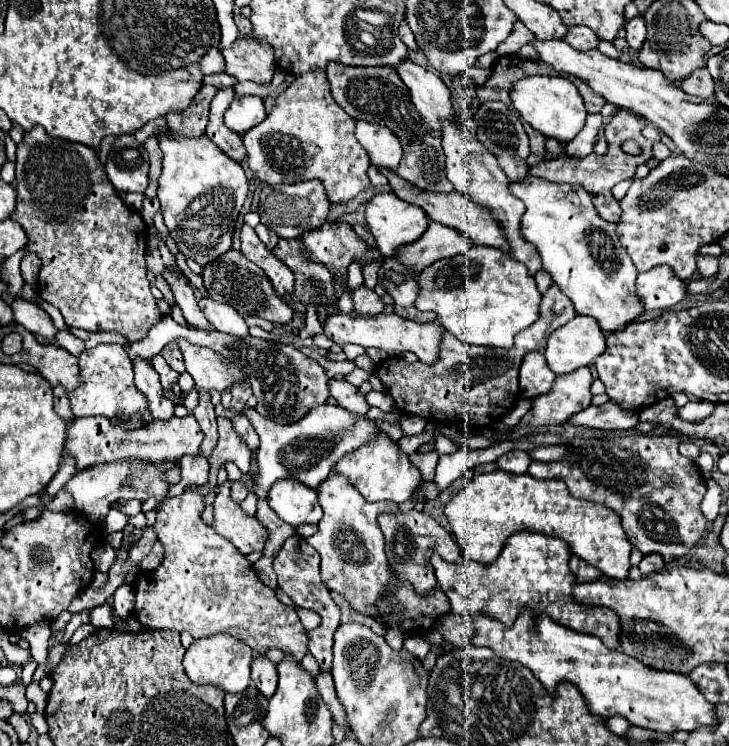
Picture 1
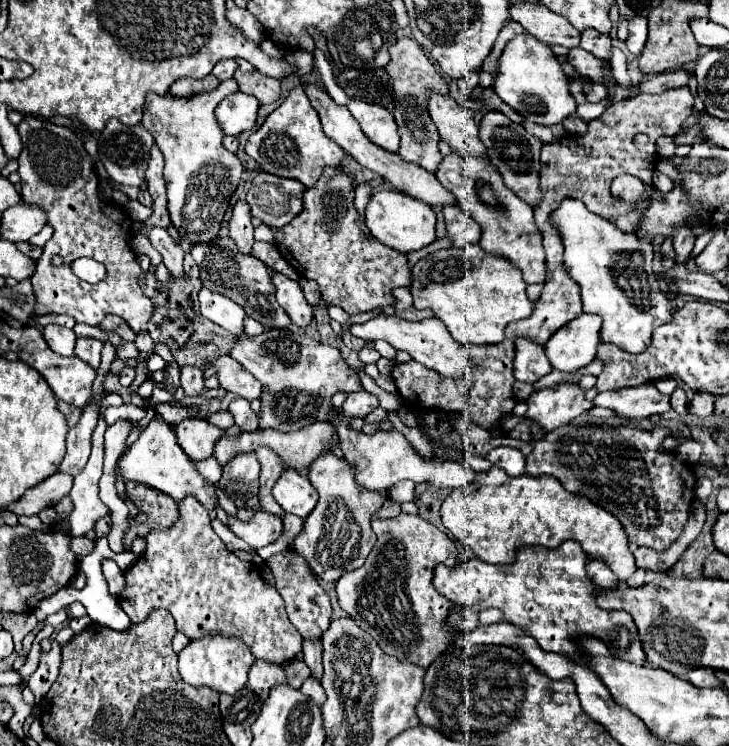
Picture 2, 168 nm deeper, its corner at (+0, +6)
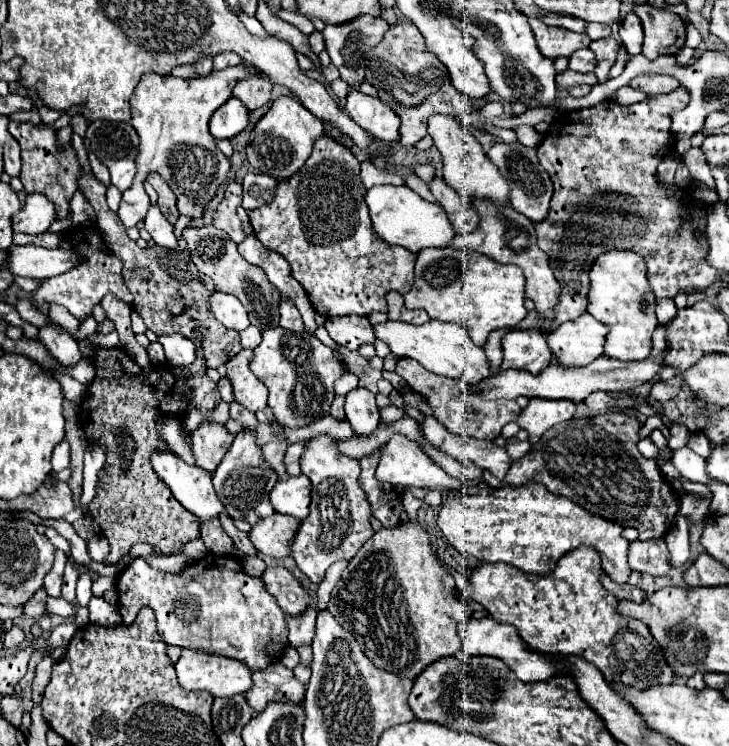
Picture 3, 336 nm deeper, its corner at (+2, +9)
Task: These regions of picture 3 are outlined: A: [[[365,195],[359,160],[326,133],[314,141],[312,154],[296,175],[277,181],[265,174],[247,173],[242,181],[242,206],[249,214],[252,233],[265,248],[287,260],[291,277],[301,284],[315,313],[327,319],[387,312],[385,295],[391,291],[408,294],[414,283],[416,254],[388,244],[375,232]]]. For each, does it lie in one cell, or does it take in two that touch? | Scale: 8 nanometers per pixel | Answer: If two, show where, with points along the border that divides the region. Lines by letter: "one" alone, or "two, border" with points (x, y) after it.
A: two, border (278, 181), (273, 188), (273, 195), (268, 202), (247, 211)

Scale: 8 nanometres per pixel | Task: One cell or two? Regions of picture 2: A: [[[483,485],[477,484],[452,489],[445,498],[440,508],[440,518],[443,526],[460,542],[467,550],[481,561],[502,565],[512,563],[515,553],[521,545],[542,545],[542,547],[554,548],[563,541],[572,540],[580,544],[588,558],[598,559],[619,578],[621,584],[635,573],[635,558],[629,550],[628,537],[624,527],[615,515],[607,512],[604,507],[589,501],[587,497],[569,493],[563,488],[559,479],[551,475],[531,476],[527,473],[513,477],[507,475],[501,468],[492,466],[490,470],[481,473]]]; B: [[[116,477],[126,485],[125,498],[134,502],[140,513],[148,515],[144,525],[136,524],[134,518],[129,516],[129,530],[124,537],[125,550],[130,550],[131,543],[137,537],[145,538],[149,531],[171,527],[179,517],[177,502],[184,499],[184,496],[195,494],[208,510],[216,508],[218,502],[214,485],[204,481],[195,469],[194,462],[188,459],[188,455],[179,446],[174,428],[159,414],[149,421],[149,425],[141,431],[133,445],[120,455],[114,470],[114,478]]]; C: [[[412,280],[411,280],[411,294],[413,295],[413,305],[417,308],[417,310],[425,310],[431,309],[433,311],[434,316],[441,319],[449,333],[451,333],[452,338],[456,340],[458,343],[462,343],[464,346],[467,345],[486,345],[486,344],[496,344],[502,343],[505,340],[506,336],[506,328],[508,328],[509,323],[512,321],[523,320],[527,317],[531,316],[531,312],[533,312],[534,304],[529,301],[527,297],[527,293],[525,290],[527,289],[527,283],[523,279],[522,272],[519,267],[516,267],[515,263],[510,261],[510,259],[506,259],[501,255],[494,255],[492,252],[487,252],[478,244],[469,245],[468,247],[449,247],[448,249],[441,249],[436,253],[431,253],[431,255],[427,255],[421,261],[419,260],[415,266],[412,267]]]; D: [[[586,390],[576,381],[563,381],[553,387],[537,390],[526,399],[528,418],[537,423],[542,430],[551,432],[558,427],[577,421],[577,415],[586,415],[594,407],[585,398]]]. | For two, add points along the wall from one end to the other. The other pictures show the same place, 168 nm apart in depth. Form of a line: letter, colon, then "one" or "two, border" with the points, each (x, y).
A: one
B: two, border (126, 485), (146, 485), (153, 489), (161, 490), (176, 502)
C: one
D: one

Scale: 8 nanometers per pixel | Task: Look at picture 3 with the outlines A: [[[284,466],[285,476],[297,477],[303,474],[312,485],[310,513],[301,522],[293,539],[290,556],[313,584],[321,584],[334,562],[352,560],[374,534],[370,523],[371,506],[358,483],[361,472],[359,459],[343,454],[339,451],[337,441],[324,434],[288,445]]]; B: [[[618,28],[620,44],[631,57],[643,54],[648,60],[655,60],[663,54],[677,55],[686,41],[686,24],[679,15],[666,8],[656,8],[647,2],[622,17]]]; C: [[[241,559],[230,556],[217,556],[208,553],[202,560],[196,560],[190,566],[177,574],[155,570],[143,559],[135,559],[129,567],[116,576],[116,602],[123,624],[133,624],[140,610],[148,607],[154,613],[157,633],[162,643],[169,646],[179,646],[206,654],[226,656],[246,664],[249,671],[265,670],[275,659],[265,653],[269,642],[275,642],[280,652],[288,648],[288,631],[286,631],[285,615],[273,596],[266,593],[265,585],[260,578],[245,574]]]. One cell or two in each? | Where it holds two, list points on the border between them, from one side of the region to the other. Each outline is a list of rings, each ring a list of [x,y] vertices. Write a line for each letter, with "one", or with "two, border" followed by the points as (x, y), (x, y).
A: two, border (306, 441), (299, 458), (299, 466), (302, 473)
B: two, border (634, 12), (643, 32), (642, 53)
C: one

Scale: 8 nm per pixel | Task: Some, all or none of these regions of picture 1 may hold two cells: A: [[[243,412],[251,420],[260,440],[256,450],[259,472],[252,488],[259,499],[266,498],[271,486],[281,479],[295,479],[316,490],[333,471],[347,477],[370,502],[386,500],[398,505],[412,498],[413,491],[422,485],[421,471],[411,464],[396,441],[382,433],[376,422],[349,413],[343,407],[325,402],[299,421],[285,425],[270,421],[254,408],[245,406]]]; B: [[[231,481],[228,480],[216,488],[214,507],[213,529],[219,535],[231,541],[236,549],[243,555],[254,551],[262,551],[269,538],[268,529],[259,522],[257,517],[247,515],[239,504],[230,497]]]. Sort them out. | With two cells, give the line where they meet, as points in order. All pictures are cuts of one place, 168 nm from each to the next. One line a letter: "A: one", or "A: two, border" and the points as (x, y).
A: two, border (381, 434), (374, 439), (369, 439), (353, 451), (347, 452), (334, 465), (333, 470)
B: one

